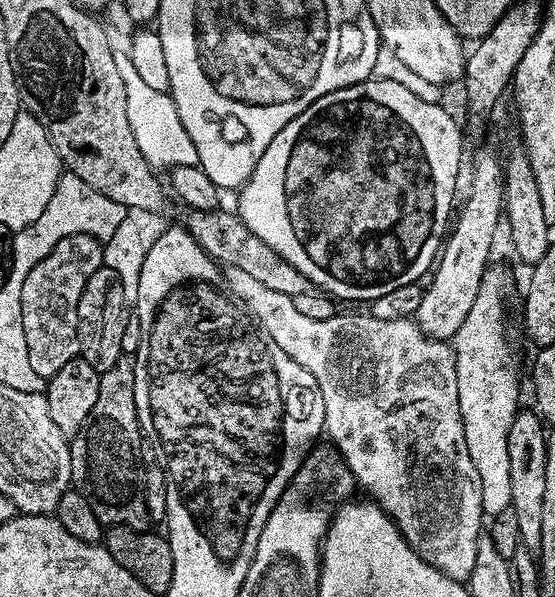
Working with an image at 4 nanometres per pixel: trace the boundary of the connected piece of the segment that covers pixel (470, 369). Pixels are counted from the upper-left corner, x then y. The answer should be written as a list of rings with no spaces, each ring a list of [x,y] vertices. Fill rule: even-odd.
[[[489,265],[482,276],[482,288],[478,288],[474,308],[470,308],[470,316],[466,316],[462,328],[458,328],[450,342],[456,353],[458,404],[466,432],[466,448],[470,448],[470,460],[474,460],[474,468],[478,468],[478,480],[482,480],[482,508],[488,516],[512,505],[507,437],[518,413],[516,401],[520,398],[520,386],[516,383],[508,330],[504,327],[504,305],[511,290],[512,278],[507,268]]]

